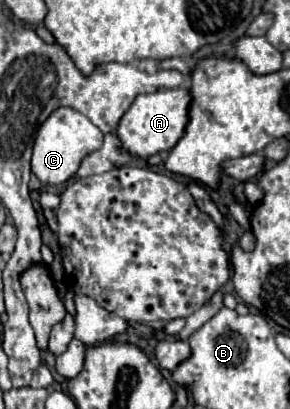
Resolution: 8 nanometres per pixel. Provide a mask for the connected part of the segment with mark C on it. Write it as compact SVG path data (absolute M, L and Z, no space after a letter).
M71 107L55 109L49 119L39 127L35 135L31 158L31 171L37 175L41 183L49 185L65 185L81 165L81 159L93 151L97 151L103 143L103 133L95 127L83 113Z

